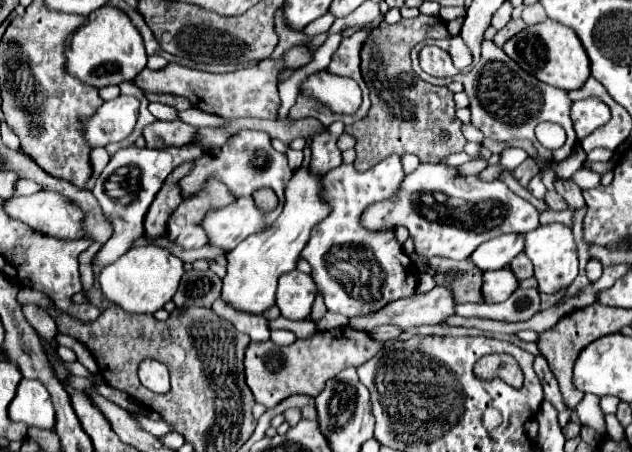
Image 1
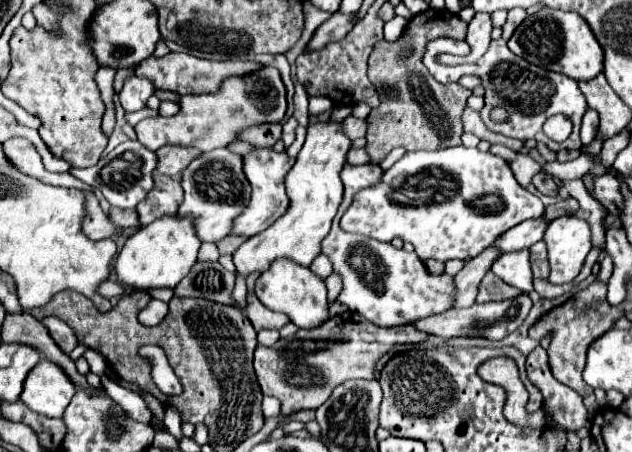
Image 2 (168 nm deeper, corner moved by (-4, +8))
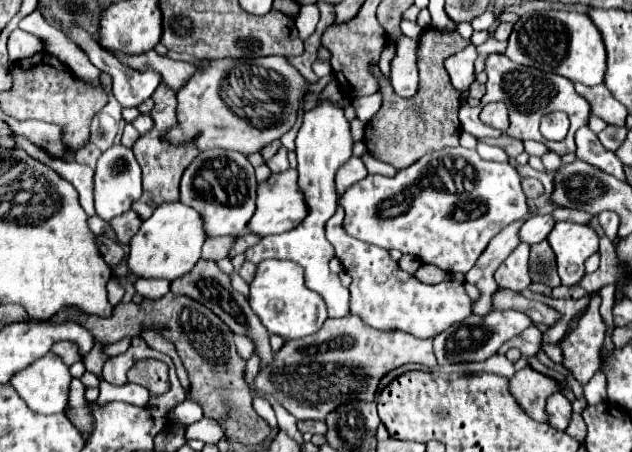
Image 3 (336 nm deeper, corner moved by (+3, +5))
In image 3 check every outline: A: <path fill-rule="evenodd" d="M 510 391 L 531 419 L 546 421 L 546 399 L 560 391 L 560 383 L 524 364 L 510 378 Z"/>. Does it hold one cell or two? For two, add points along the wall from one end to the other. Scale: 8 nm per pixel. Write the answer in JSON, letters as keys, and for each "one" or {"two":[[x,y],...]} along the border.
{"A":"one"}

